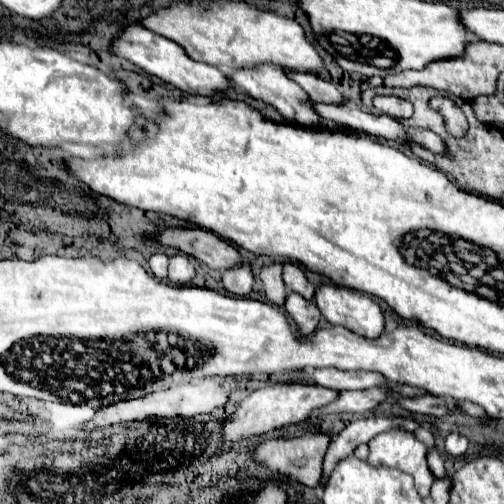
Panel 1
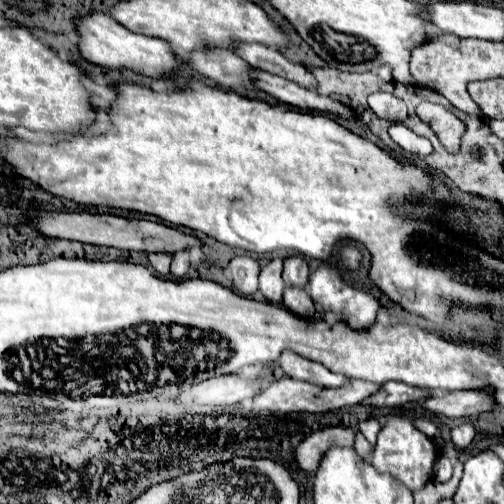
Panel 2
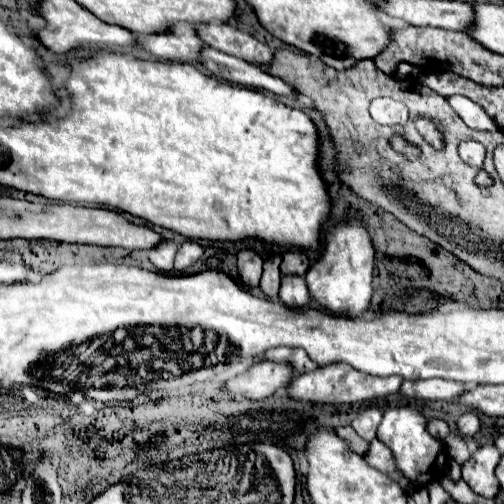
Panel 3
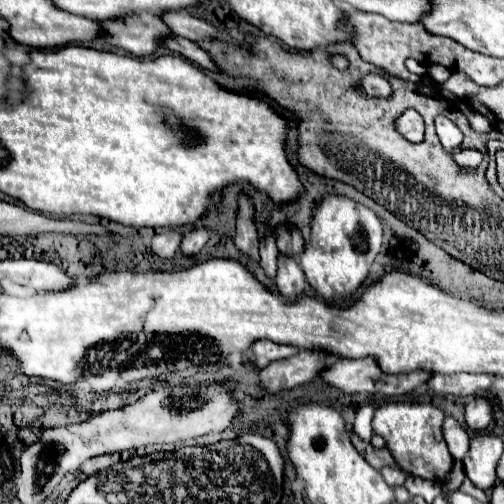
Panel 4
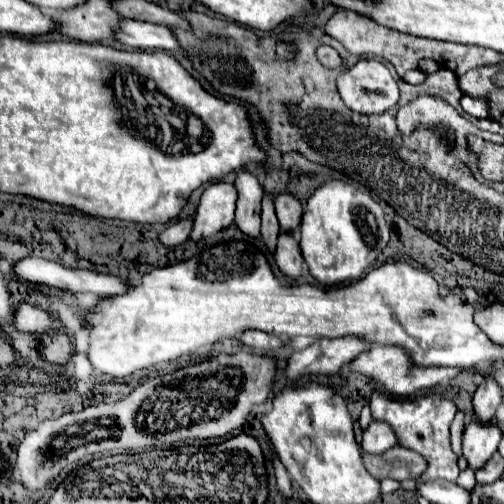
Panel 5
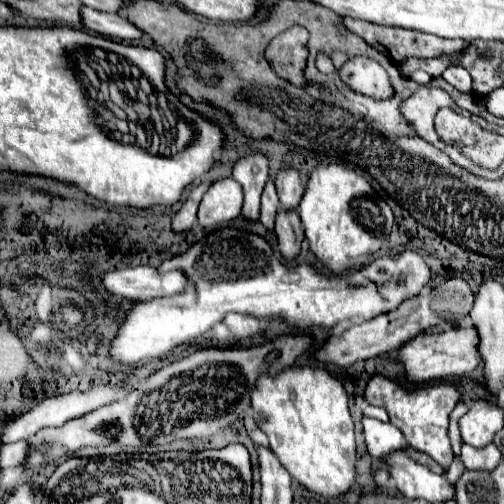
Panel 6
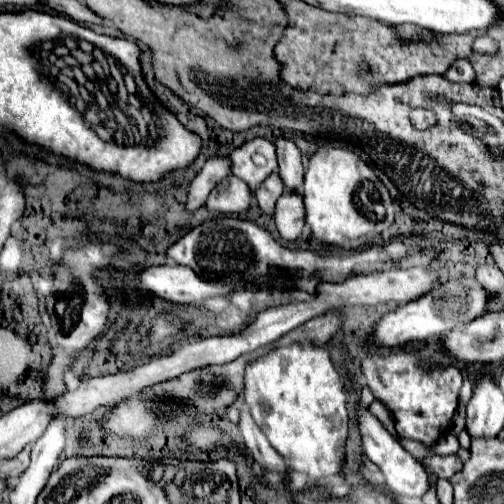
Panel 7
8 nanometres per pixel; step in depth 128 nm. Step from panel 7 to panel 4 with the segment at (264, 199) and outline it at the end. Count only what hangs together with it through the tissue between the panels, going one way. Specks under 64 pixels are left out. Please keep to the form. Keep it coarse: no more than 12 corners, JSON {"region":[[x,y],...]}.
{"region":[[266,236],[260,244],[262,270],[276,278],[278,250],[276,238]]}

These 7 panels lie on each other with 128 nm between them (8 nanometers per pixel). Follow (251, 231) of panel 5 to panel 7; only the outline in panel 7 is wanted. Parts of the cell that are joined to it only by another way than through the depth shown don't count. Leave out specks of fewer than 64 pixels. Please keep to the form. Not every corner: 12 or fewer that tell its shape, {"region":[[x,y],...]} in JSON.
{"region":[[254,138],[230,154],[232,174],[256,188],[278,168],[276,148]]}

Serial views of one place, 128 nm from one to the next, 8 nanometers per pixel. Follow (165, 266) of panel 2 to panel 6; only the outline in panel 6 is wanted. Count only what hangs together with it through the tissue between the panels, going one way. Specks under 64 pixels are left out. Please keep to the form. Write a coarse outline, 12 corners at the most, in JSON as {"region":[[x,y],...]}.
{"region":[[208,182],[196,186],[172,216],[174,232],[188,232],[196,224],[198,204]]}

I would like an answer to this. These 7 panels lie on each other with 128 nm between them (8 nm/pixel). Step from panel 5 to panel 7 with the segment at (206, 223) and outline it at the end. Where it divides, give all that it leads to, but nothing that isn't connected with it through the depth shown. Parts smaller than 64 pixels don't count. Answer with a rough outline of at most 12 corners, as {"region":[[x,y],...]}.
{"region":[[230,174],[210,192],[204,206],[226,216],[248,208],[250,190]]}

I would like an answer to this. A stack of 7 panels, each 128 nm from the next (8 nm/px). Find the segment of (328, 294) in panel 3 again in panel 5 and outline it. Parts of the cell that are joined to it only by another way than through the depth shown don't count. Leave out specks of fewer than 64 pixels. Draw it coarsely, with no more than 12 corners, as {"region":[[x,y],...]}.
{"region":[[359,183],[306,202],[300,250],[320,286],[356,282],[386,246]]}

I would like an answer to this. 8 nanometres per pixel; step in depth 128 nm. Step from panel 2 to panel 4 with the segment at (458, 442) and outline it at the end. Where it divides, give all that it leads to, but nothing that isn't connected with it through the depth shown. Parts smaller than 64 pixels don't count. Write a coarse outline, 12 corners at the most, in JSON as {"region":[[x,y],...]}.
{"region":[[484,398],[470,402],[464,410],[468,428],[484,430],[492,420]]}

